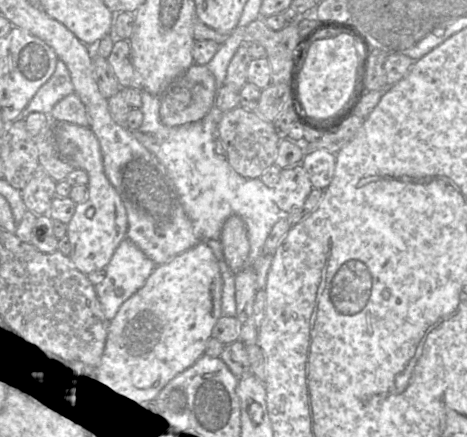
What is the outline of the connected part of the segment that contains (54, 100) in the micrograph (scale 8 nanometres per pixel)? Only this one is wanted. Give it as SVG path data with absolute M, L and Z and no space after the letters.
M58 59L53 75L39 88L18 119L25 119L32 112L49 115L60 100L72 93L75 91L70 72L66 64Z

